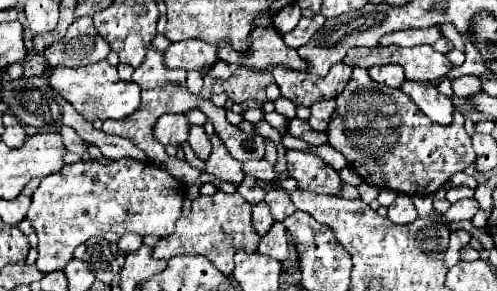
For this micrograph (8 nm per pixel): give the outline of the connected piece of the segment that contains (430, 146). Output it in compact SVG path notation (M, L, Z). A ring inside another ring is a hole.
M355 67L345 91L337 95L333 121L329 123L329 145L343 153L349 167L369 185L393 189L405 195L433 195L453 173L475 161L471 137L463 127L463 113L453 115L453 125L441 127L427 119L409 95L373 81L367 69Z

